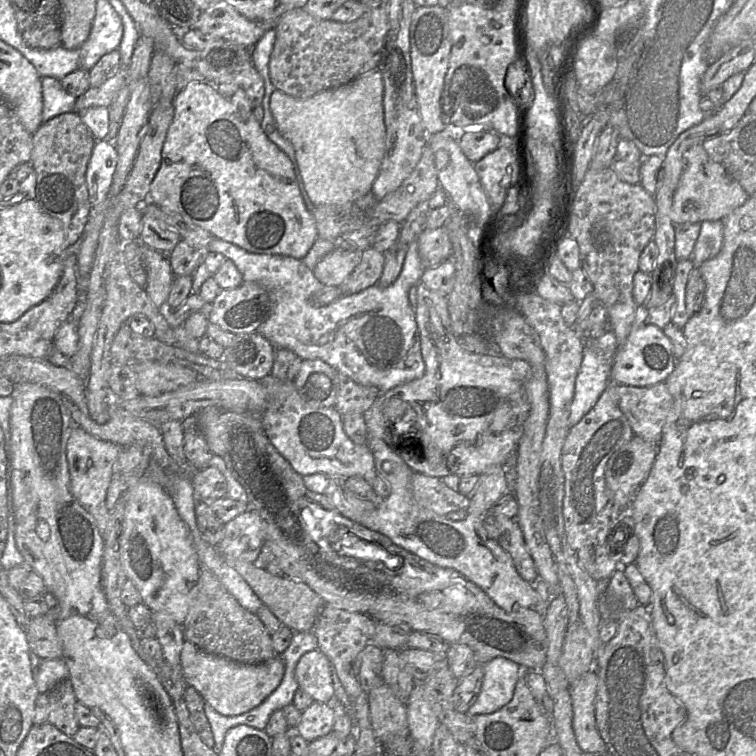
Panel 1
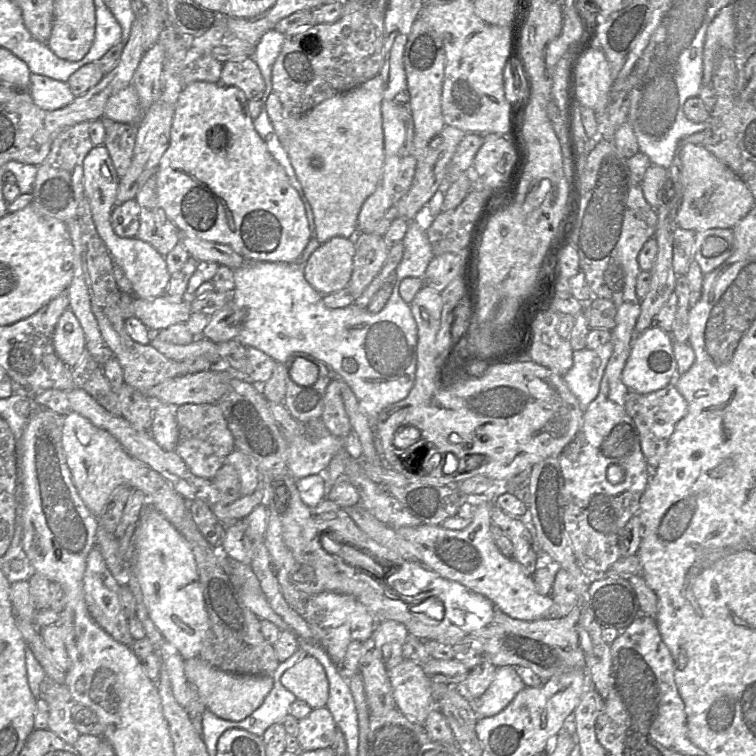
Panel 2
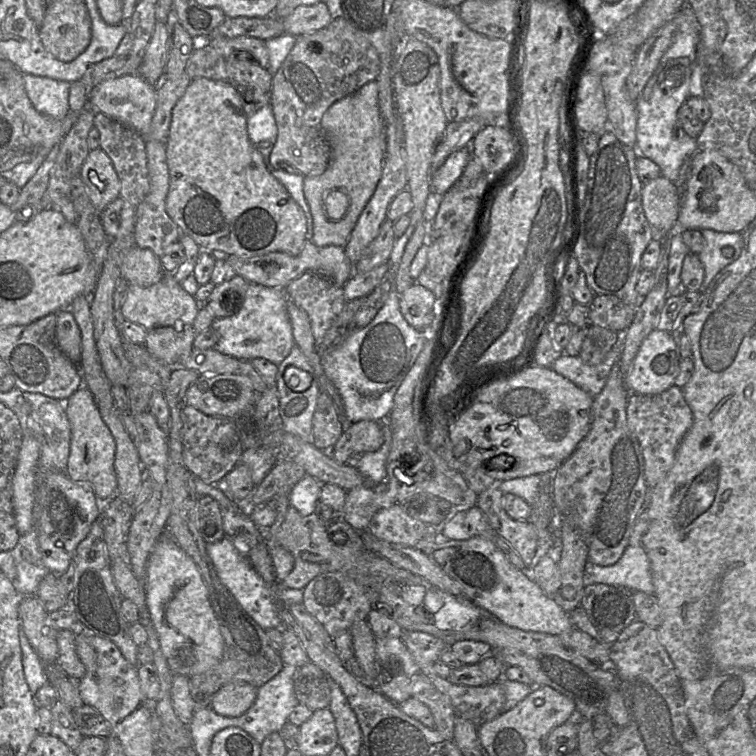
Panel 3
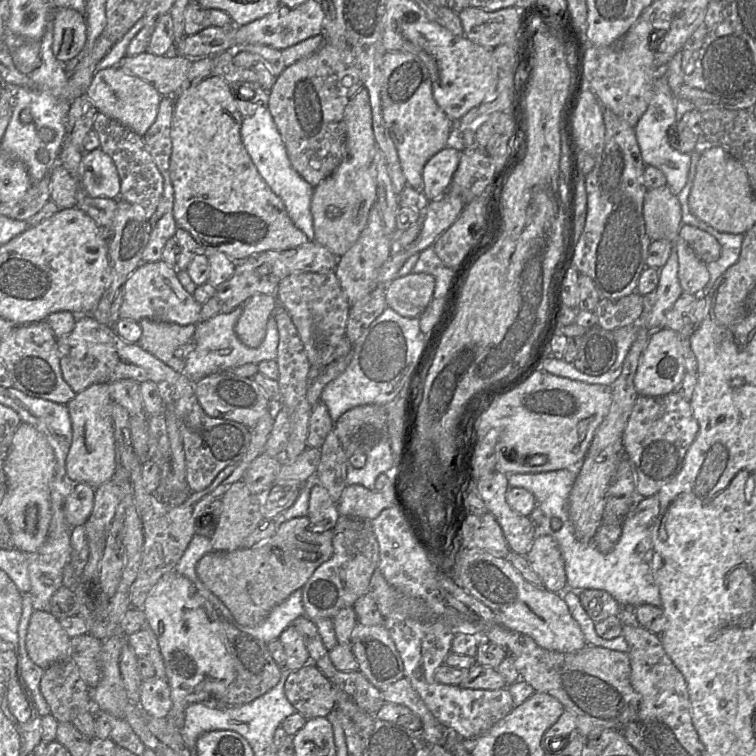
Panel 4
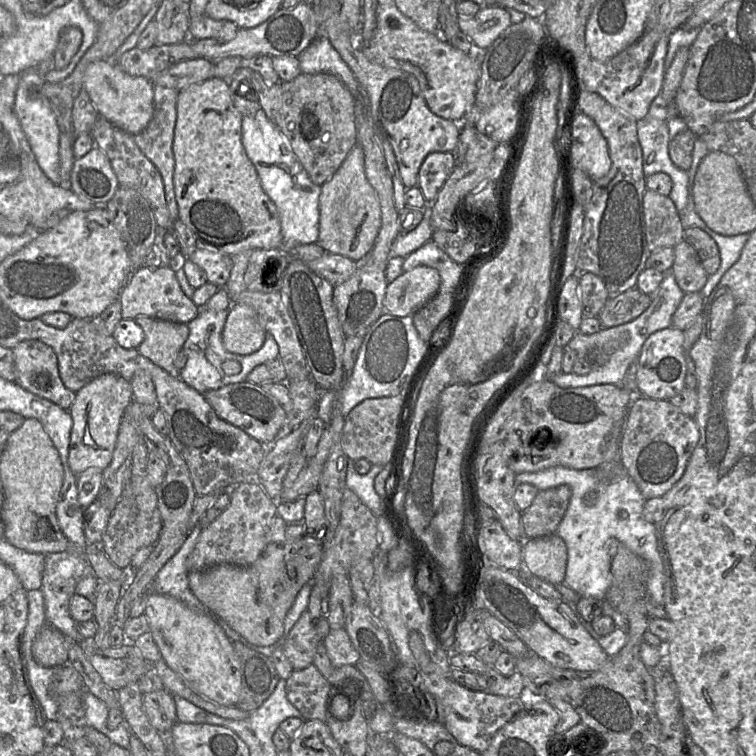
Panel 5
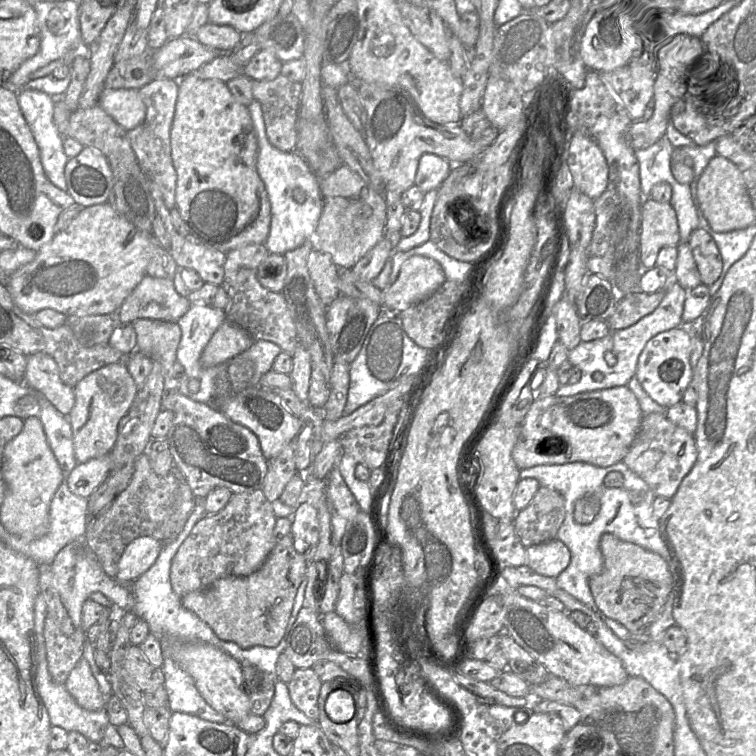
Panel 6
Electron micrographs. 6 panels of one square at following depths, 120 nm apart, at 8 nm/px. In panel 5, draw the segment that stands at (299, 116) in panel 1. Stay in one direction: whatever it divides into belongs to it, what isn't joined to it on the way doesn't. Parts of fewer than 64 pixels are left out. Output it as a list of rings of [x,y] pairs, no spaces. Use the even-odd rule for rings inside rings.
[[[357,143],[336,173],[321,185],[317,243],[326,251],[361,260],[373,248],[381,226],[380,202],[365,173],[365,153]]]

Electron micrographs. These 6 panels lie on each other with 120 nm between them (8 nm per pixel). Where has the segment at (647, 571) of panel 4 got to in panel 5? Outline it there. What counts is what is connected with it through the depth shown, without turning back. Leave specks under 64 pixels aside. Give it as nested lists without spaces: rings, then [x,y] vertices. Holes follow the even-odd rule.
[[[555,466],[537,472],[516,473],[515,483],[516,486],[522,483],[531,484],[539,491],[560,485],[570,488],[571,497],[567,510],[555,532],[563,539],[567,548],[567,567],[563,583],[581,597],[603,601],[603,615],[611,617],[616,624],[613,632],[601,636],[596,633],[591,623],[581,620],[587,631],[610,657],[617,655],[626,646],[628,621],[606,601],[606,593],[611,584],[611,559],[606,550],[606,541],[609,538],[617,539],[648,561],[647,615],[649,619],[668,617],[664,602],[664,566],[659,551],[656,523],[644,519],[643,510],[646,499],[624,467],[622,467],[622,473],[605,475],[600,474],[595,468],[572,469]],[[585,495],[590,495],[591,501],[594,501],[593,504],[584,503]]]

